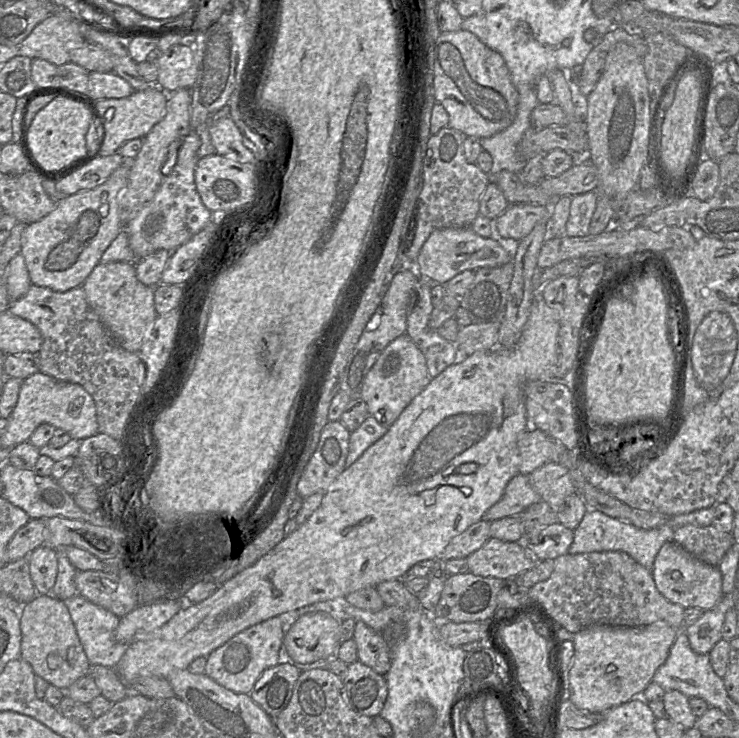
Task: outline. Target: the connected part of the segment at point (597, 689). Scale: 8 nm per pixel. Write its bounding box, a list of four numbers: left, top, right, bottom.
[568,621,679,713]

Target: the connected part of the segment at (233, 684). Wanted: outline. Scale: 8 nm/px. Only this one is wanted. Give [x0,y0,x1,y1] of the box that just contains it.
[204,616,286,694]

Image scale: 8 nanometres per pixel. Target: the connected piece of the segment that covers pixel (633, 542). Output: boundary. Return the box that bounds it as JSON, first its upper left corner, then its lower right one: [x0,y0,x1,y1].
[568,506,714,571]

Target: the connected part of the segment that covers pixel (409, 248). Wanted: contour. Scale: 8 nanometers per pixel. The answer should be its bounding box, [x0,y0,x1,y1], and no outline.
[405,127,490,262]

